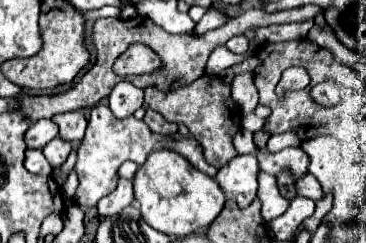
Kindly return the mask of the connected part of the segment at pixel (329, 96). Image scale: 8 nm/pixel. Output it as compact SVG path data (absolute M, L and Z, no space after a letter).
M325 80L311 90L311 96L323 106L333 106L339 102L339 84L333 80Z

